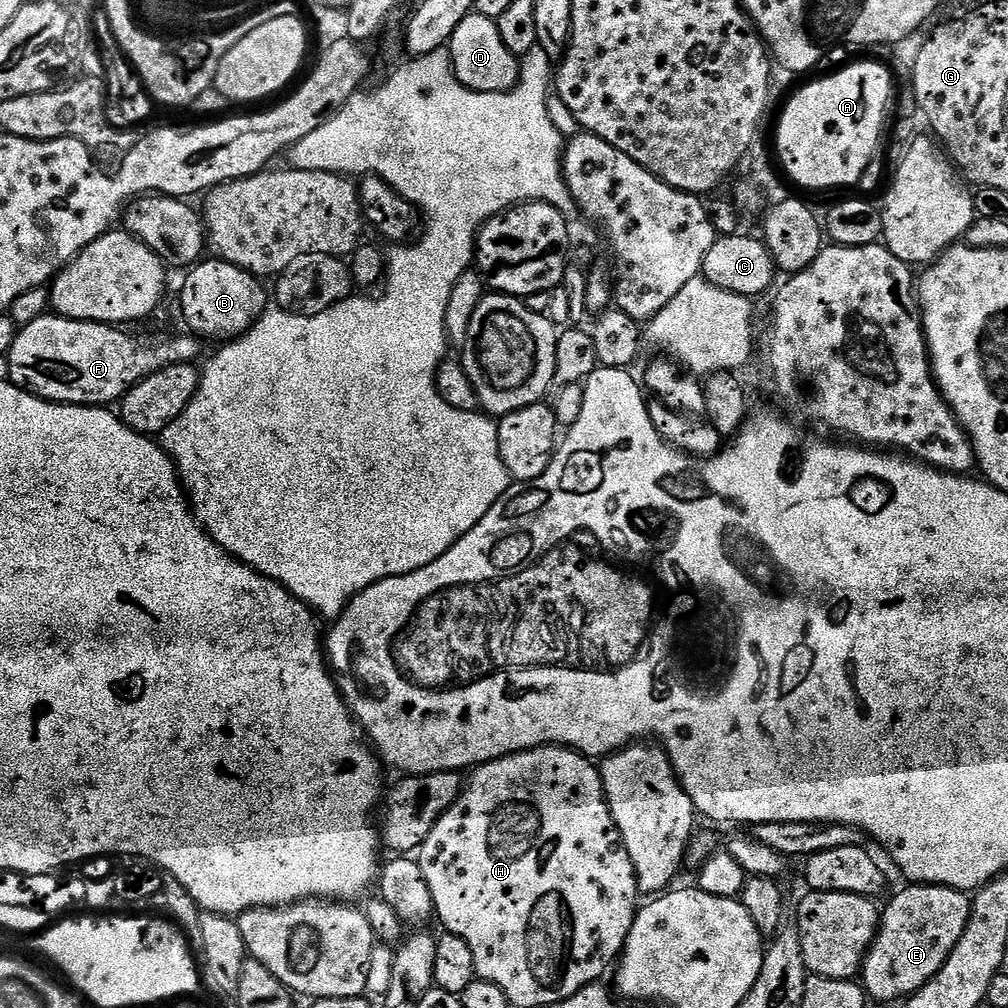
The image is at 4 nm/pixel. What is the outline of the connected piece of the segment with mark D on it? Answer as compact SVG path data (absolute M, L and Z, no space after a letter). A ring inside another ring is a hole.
M470 14L462 18L462 22L458 22L458 30L454 30L452 35L450 51L456 77L475 92L508 92L522 79L521 61L506 50L496 21L485 16Z

